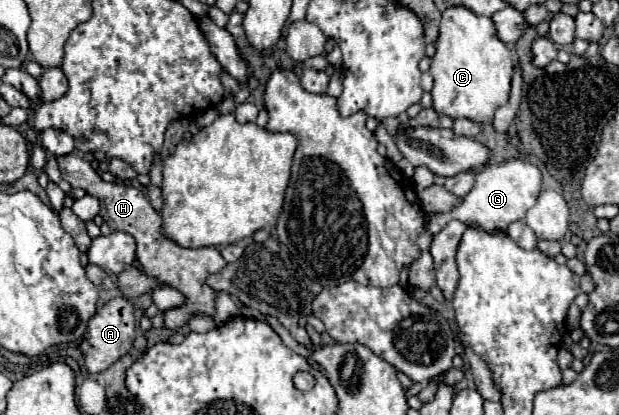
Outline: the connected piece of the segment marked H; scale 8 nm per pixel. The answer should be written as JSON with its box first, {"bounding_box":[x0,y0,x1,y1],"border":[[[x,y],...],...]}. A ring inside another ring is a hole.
{"bounding_box":[57,154,227,330],"border":[[[73,154],[61,156],[61,158],[57,158],[57,162],[59,162],[61,178],[67,180],[71,184],[71,188],[81,188],[81,190],[85,190],[85,194],[91,194],[99,200],[99,206],[101,206],[99,214],[103,216],[103,220],[109,224],[111,230],[123,230],[135,238],[137,258],[139,258],[145,274],[159,278],[167,286],[177,288],[179,292],[183,292],[187,296],[187,304],[183,308],[173,308],[173,310],[165,312],[165,328],[177,330],[179,326],[183,326],[189,320],[189,316],[193,312],[203,312],[203,314],[213,316],[215,290],[211,290],[205,284],[205,276],[219,272],[227,266],[225,258],[219,254],[217,248],[183,248],[183,246],[179,246],[171,238],[163,236],[161,214],[153,210],[153,206],[149,204],[149,200],[145,198],[145,194],[139,188],[103,182],[101,176],[91,168],[91,164],[87,160],[73,156]]]}

